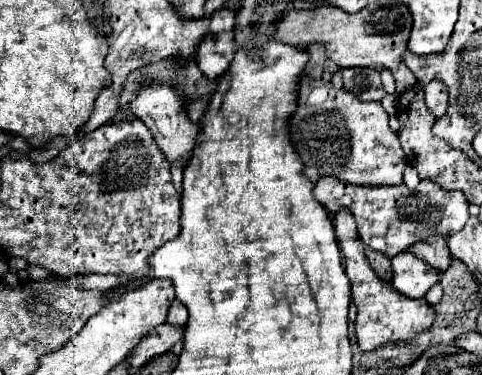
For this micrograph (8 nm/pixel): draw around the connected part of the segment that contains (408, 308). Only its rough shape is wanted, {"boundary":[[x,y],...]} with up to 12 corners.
{"boundary":[[348,208],[334,212],[358,308],[360,350],[414,340],[434,322],[424,298],[400,296],[364,256]]}

